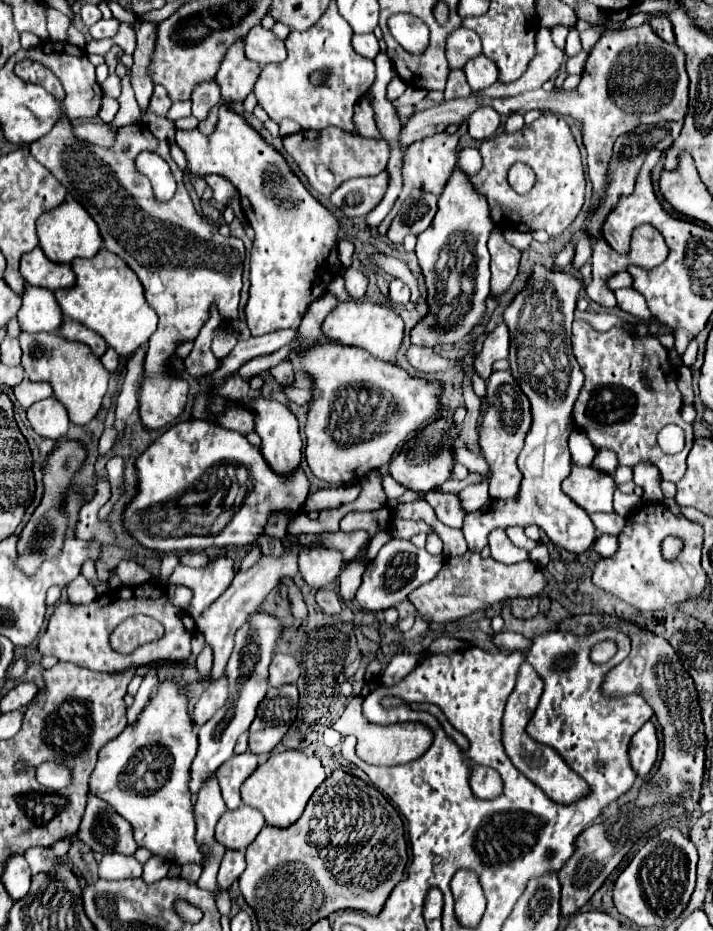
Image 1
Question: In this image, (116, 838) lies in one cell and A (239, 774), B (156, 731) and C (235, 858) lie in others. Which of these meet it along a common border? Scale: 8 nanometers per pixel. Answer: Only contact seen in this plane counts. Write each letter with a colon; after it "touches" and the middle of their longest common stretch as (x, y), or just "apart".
A: apart
B: touches (119, 815)
C: apart

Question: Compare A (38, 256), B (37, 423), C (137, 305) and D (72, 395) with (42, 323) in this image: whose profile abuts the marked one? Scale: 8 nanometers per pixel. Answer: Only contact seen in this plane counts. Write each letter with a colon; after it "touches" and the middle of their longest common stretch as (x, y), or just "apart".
A: touches (39, 287)
B: apart
C: touches (58, 304)
D: touches (39, 332)

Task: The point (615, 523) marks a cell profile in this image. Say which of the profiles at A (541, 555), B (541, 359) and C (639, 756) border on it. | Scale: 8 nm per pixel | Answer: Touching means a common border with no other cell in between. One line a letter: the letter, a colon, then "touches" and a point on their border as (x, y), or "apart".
A: apart
B: touches (593, 523)
C: apart

